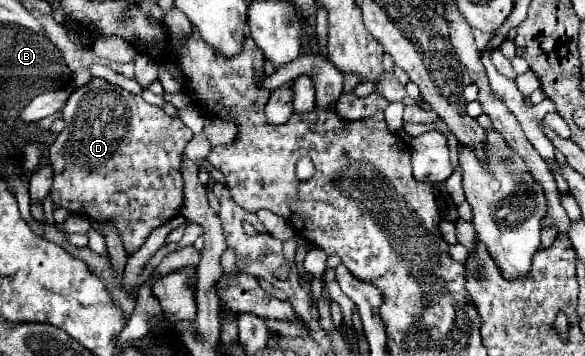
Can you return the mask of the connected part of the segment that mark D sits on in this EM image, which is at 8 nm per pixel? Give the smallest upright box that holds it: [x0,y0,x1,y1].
[50,78,194,254]

